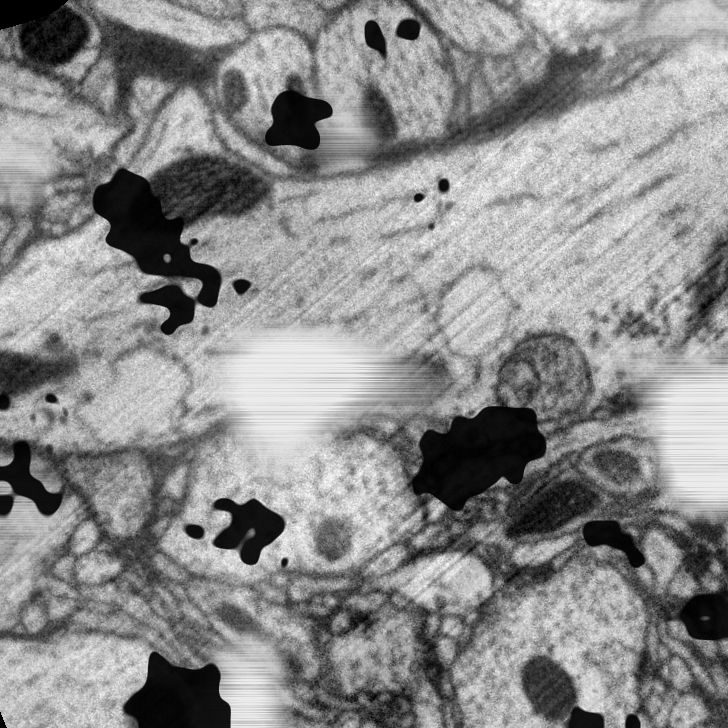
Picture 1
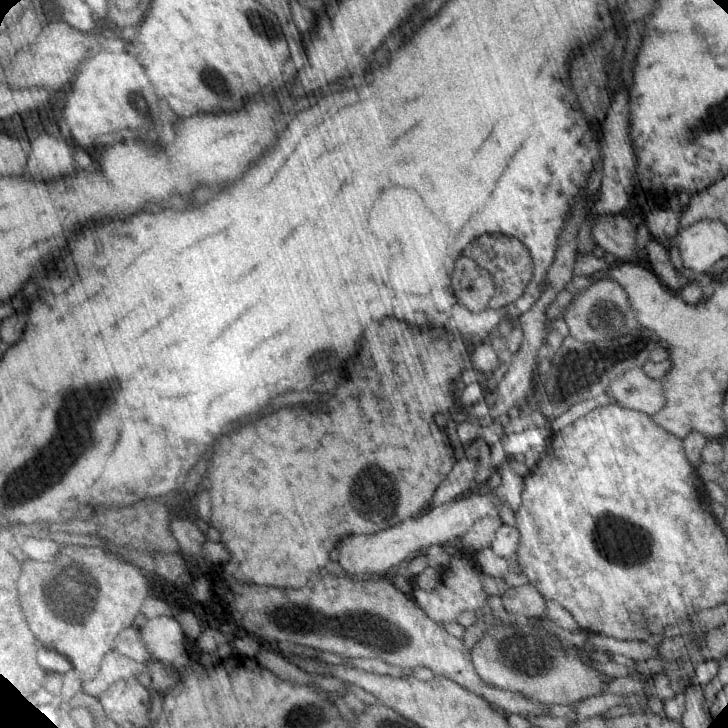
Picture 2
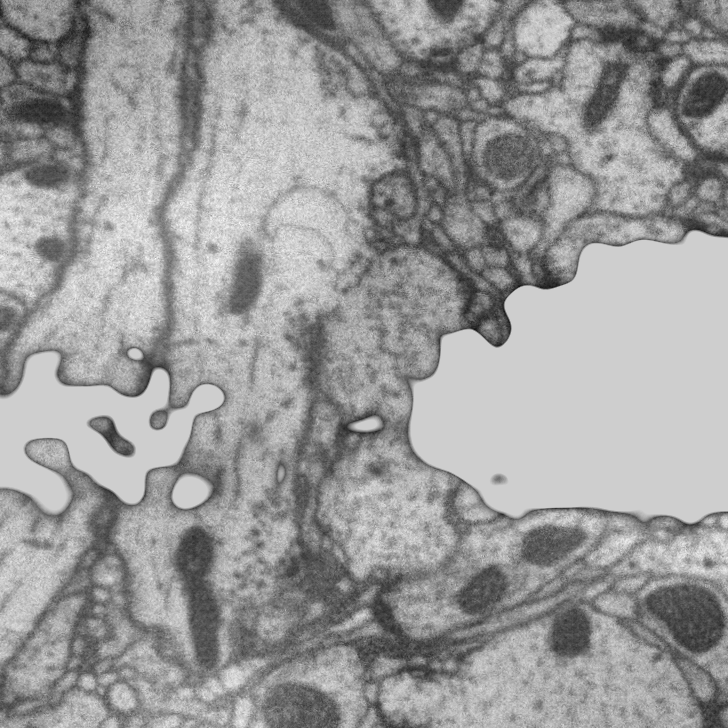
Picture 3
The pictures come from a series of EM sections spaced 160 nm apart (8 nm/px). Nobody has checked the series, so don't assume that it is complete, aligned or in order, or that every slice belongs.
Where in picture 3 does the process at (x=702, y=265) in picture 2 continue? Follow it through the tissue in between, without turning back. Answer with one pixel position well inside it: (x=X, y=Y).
(x=539, y=31)

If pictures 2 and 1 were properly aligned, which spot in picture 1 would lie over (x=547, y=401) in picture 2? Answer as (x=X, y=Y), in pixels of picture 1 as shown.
(x=545, y=515)

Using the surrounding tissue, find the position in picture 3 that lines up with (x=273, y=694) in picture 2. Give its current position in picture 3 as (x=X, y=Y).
(x=523, y=667)

